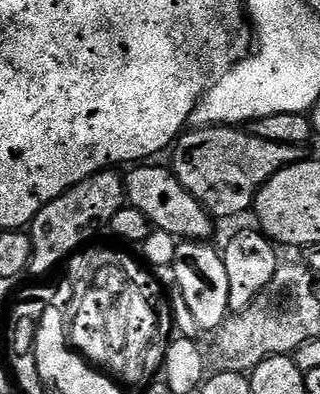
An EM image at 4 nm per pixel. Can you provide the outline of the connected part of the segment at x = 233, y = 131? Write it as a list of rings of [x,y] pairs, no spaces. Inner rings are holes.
[[[238,126],[190,128],[172,147],[172,173],[215,219],[234,218],[249,211],[262,191],[262,185],[272,180],[278,170],[293,166],[303,157],[302,153],[303,147],[260,140],[260,136]]]

